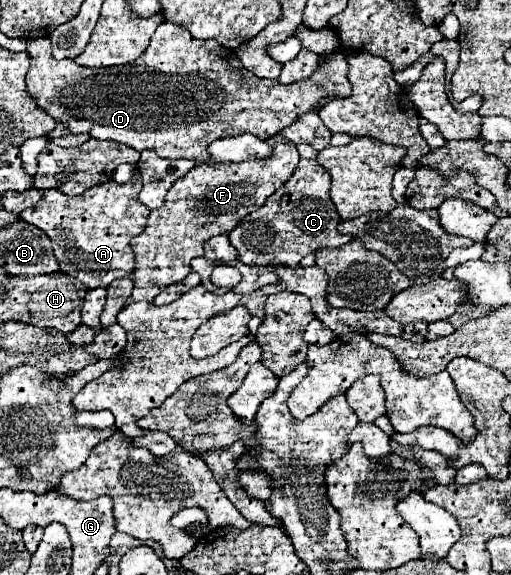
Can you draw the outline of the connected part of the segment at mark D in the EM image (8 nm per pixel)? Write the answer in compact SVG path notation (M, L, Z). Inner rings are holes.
M162 22L152 40L150 40L150 46L146 48L146 52L136 58L130 66L112 66L112 68L88 68L88 66L78 66L76 60L54 60L52 58L52 48L50 48L50 40L48 38L36 38L36 40L28 40L28 48L26 52L30 54L30 70L26 74L26 90L30 96L34 96L36 104L42 106L42 110L46 110L52 118L56 118L58 122L64 122L72 134L80 134L80 132L88 132L92 138L98 138L98 140L114 140L114 142L122 142L138 152L142 150L154 150L158 156L162 158L190 158L190 160L196 160L196 162L206 162L208 160L208 152L206 152L206 146L216 140L216 138L222 138L222 136L238 136L238 134L244 134L244 132L250 132L262 140L282 132L286 126L290 126L290 122L296 120L296 116L304 114L304 112L310 112L314 110L314 106L326 98L326 96L332 96L332 94L340 94L340 96L350 96L350 82L346 78L348 74L348 62L346 62L346 56L342 52L332 52L328 54L326 58L322 58L318 62L318 68L314 70L314 74L302 82L292 82L290 86L286 84L280 84L278 80L264 80L264 78L258 78L254 76L252 72L248 72L238 56L234 54L234 50L230 48L224 48L222 44L214 42L214 40L196 40L184 26L176 26L172 22Z

